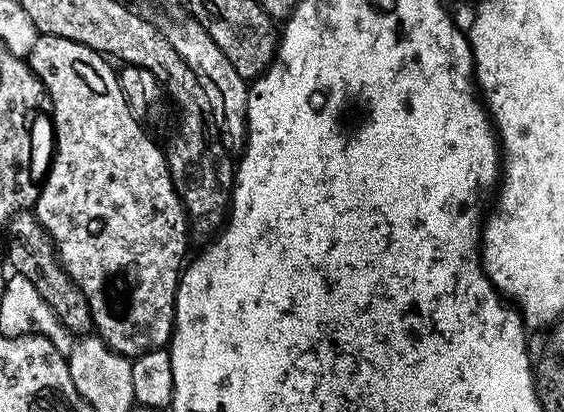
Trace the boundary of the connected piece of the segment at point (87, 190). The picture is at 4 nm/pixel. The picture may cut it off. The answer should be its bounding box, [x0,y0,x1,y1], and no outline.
[29,33,189,359]

